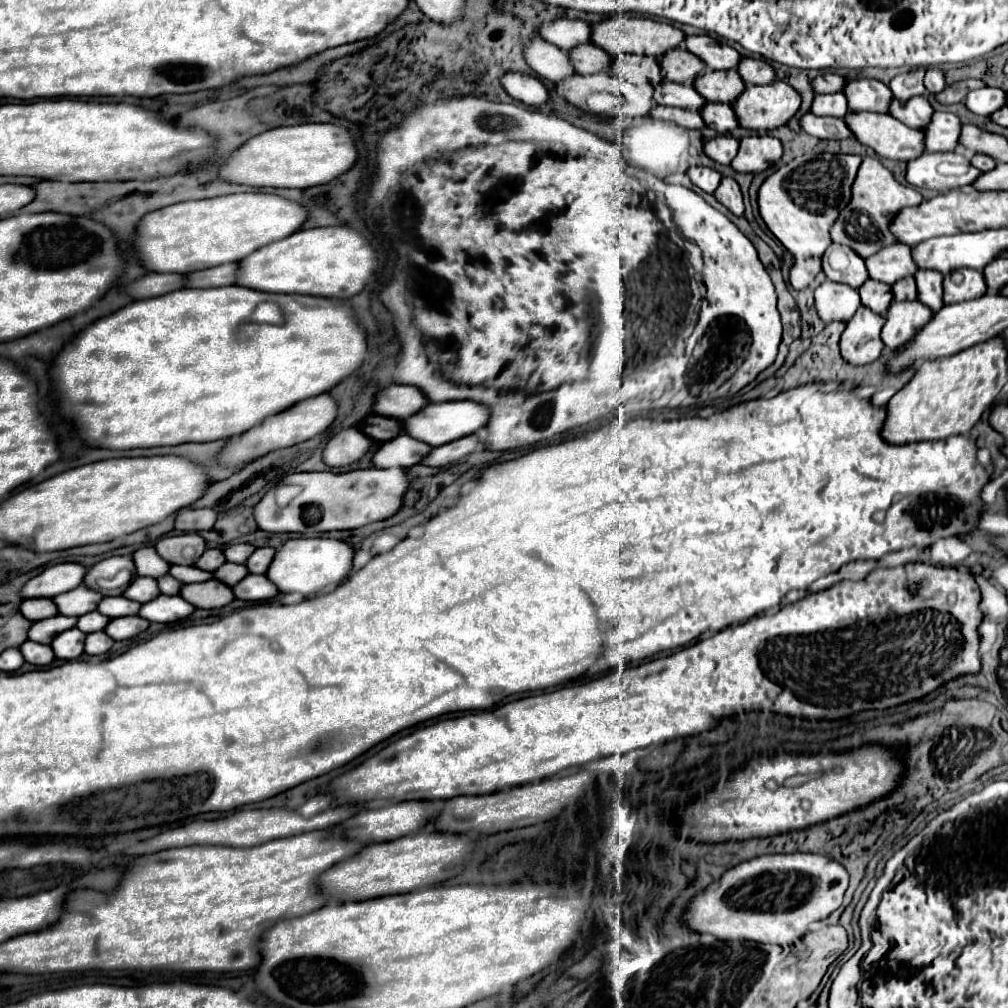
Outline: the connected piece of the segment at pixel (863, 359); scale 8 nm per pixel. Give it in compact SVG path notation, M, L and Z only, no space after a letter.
M859 307L841 335L843 359L851 365L865 365L877 361L885 347L885 343L881 341L883 325L885 317L869 311L869 307Z

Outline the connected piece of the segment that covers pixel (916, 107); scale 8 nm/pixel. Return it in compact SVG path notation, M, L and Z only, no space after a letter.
M919 95L905 103L893 99L889 113L913 129L925 129L925 123L929 123L929 119L933 117L933 107L923 95Z

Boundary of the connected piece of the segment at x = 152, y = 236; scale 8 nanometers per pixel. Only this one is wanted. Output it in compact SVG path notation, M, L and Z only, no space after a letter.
M233 193L201 201L183 201L145 215L137 225L135 249L141 263L157 273L193 273L223 263L237 263L273 241L299 231L309 211L271 193Z

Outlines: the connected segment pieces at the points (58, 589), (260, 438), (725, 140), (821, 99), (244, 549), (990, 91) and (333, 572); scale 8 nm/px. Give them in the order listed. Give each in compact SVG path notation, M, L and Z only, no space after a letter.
M59 563L43 569L37 577L29 579L21 591L21 597L57 597L83 583L85 567L81 563Z
M329 393L317 395L313 399L305 399L297 405L293 405L293 407L289 407L281 415L273 415L273 417L265 419L261 425L249 429L247 433L243 433L239 437L233 437L225 445L225 449L219 453L219 461L225 463L225 465L241 465L241 463L249 463L257 457L263 457L269 451L303 443L303 441L323 433L335 421L335 417L337 417L337 401Z
M719 135L705 143L705 153L721 165L731 165L739 151L739 141L733 135Z
M841 93L833 95L817 95L811 107L815 115L831 115L831 117L845 117L847 115L847 99Z
M229 545L223 553L231 563L245 563L253 551L255 551L253 545Z
M983 87L975 89L967 95L967 107L969 111L977 115L991 115L993 111L1005 107L1005 91L1003 89L993 89L993 87Z
M289 539L275 555L269 565L267 577L279 587L281 593L303 593L305 597L313 597L321 593L327 585L339 585L347 579L353 569L355 549L345 541L337 539Z

